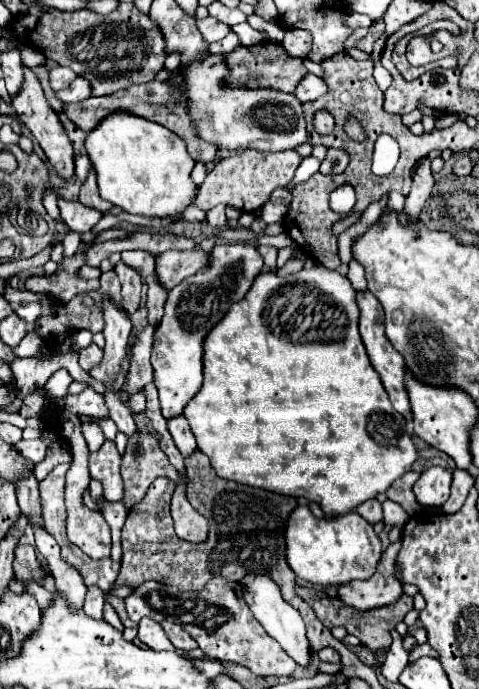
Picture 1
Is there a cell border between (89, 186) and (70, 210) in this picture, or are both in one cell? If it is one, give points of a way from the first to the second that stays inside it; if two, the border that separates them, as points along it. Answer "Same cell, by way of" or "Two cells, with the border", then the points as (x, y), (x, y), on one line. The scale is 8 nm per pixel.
Two cells, with the border (78, 200), (80, 203), (82, 203), (82, 205), (97, 209), (98, 211), (101, 211), (103, 213)

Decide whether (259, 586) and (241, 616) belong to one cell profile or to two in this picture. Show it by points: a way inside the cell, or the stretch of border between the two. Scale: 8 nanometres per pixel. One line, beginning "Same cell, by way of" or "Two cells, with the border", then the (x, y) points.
Two cells, with the border (239, 582), (243, 598), (246, 600), (254, 617), (262, 624), (266, 633), (278, 641), (282, 649), (299, 666)

